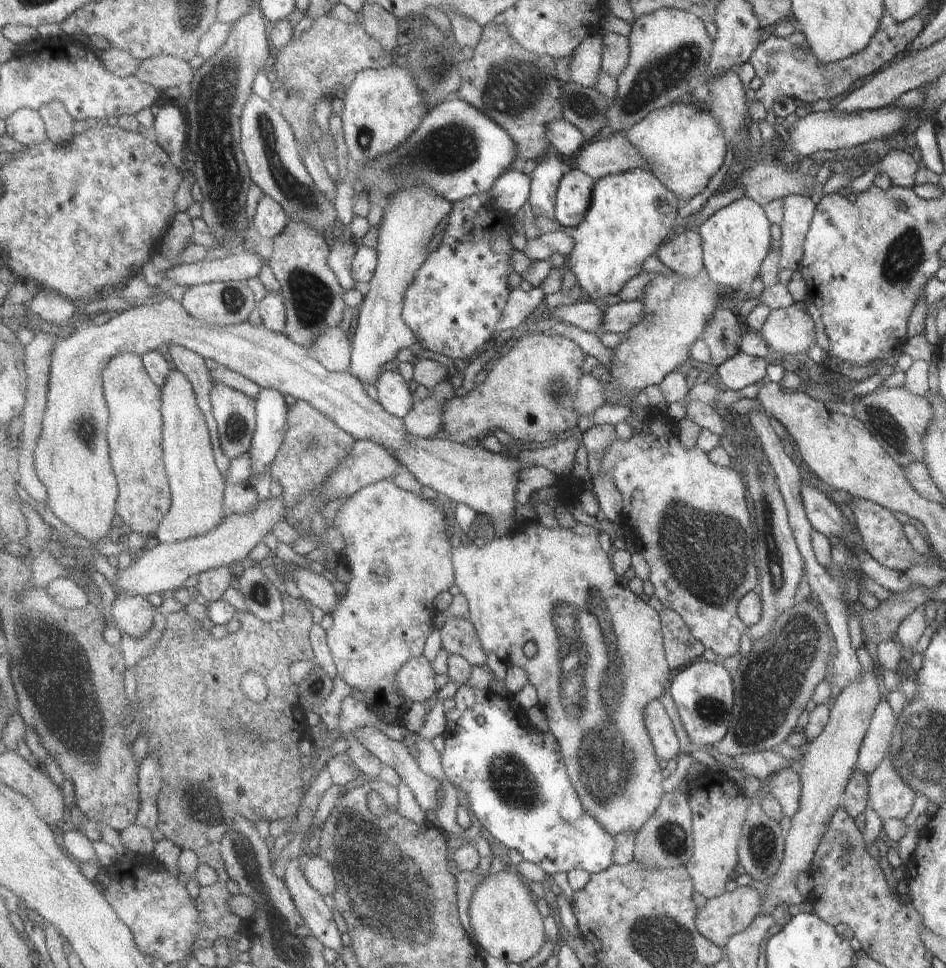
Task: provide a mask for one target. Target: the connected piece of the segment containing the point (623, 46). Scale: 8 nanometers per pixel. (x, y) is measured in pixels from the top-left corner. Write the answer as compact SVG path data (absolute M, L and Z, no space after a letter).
M616 32L603 33L604 51L602 54L602 70L618 79L627 68L632 48L630 37Z

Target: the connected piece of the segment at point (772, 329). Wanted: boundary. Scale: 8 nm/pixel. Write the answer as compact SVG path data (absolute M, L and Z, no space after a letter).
M791 306L770 310L759 334L781 355L806 354L811 343L816 342L814 328L806 312Z

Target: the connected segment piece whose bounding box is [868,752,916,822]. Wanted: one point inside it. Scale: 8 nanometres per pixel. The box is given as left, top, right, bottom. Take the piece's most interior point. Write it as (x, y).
(889, 797)

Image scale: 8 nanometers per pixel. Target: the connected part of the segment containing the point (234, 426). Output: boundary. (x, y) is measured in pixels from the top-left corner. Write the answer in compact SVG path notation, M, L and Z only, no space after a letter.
M217 382L212 400L223 452L230 459L248 454L258 425L256 399Z

